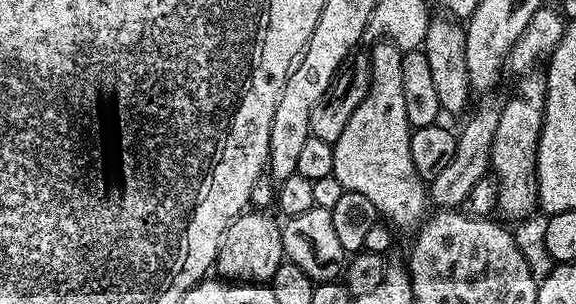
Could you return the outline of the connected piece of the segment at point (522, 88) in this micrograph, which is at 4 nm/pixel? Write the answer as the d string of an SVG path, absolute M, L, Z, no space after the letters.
M541 68L526 70L516 79L517 98L504 99L499 128L495 128L495 140L491 148L489 164L497 184L496 213L502 219L520 220L529 217L537 205L537 149L545 119L547 96L546 71Z

